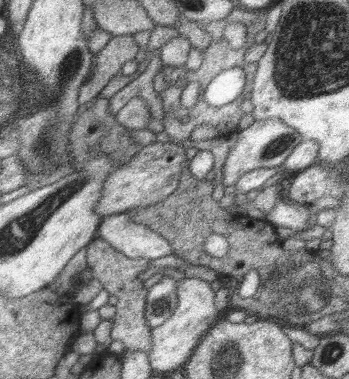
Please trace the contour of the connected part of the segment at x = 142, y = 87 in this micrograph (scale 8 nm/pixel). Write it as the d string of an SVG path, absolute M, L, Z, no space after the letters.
M156 61L156 63L150 63L146 65L146 69L134 79L130 81L128 85L124 85L112 99L110 99L110 105L108 105L108 111L110 111L110 117L114 117L128 101L132 101L134 97L140 97L146 101L150 113L160 121L162 119L162 97L154 91L152 87L152 77L158 69L158 65L162 65L162 61Z

